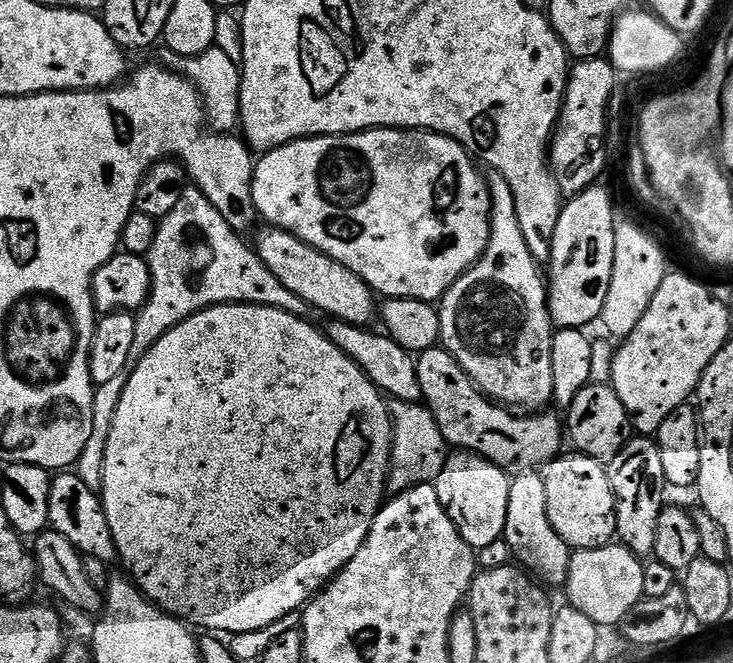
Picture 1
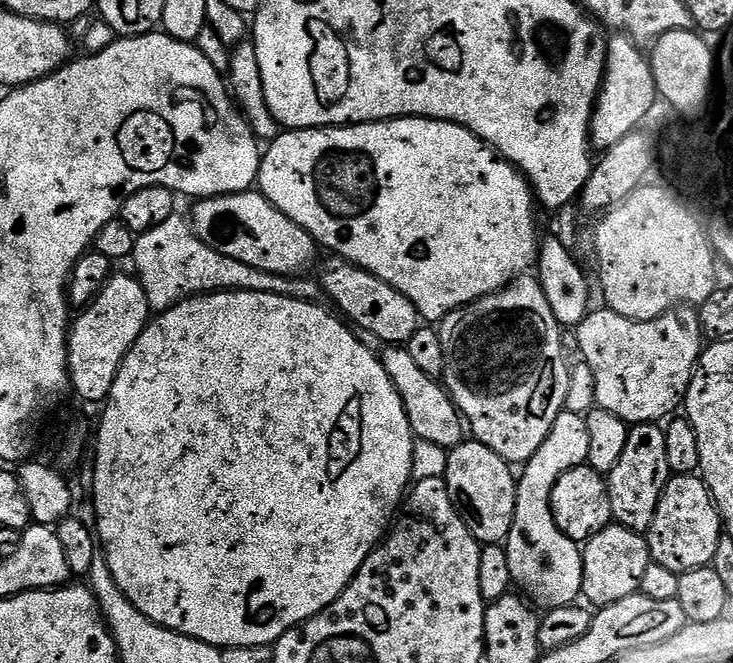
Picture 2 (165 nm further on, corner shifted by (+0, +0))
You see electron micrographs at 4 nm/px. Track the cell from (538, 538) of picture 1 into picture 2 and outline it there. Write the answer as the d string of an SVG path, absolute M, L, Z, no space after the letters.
M570 411L560 412L547 435L546 442L538 448L534 458L527 461L517 477L515 492L514 522L504 547L509 559L510 574L513 583L525 592L525 595L542 610L558 609L562 606L577 603L583 593L582 578L584 577L583 551L577 541L562 534L561 528L554 522L552 512L552 492L558 478L568 470L583 467L590 454L590 432L587 419Z

